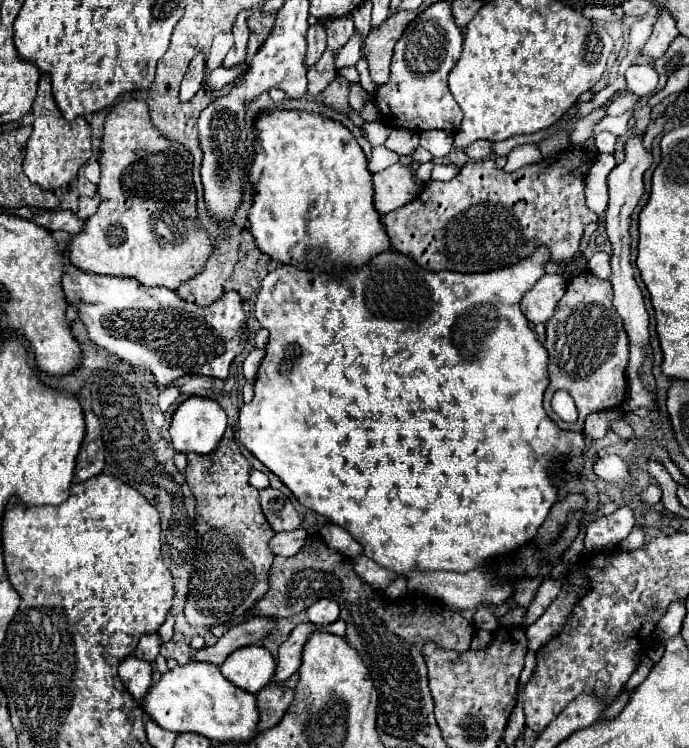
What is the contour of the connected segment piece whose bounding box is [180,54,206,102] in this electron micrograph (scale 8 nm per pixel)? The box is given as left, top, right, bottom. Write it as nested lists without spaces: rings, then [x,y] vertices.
[[[198,54],[190,66],[188,66],[188,72],[182,80],[182,86],[180,86],[180,100],[182,102],[188,102],[200,88],[202,88],[202,82],[204,82],[204,56]]]

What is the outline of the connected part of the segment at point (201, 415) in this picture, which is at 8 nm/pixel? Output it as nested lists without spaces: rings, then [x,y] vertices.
[[[190,396],[186,398],[176,412],[172,414],[170,422],[170,436],[172,436],[172,446],[178,452],[196,452],[196,454],[210,454],[216,450],[218,442],[222,440],[222,434],[226,430],[226,412],[224,408],[212,400],[212,398],[202,398],[202,396]]]

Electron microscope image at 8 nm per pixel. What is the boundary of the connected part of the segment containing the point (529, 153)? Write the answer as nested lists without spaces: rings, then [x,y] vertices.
[[[524,144],[524,146],[514,148],[514,150],[508,154],[508,162],[506,162],[504,170],[506,170],[506,172],[514,172],[514,170],[518,170],[518,168],[522,168],[522,166],[528,166],[528,164],[534,164],[534,162],[538,162],[538,160],[542,160],[542,154],[540,154],[538,146],[534,146],[534,144]]]

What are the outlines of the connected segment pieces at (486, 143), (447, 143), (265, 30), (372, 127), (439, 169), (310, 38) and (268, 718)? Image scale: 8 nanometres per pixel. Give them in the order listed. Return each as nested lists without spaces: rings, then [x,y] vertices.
[[[478,140],[478,142],[474,142],[474,144],[468,146],[466,154],[468,154],[472,160],[484,160],[484,158],[488,158],[488,156],[494,152],[492,146],[494,146],[494,142],[490,142],[490,140]]]
[[[446,130],[420,132],[420,146],[426,148],[434,158],[444,158],[452,150],[452,134]]]
[[[256,10],[254,14],[250,14],[248,18],[248,28],[250,28],[250,42],[248,42],[248,58],[252,58],[256,54],[256,50],[260,48],[260,44],[266,40],[266,36],[270,34],[274,26],[274,14],[266,16],[260,10]]]
[[[368,122],[368,124],[364,124],[364,136],[368,138],[368,142],[372,146],[384,144],[388,134],[390,134],[390,126],[386,126],[382,122]]]
[[[436,164],[432,170],[431,179],[447,182],[456,178],[458,172],[460,172],[460,168],[456,168],[452,164]]]
[[[322,24],[309,26],[306,39],[308,47],[305,63],[310,67],[320,60],[322,50],[324,50],[324,46],[326,46],[326,30],[324,30],[324,26],[322,26]]]
[[[270,682],[266,688],[262,688],[256,694],[256,698],[258,698],[258,708],[260,708],[258,730],[264,732],[268,728],[274,728],[282,720],[282,714],[286,714],[290,700],[294,698],[294,690],[282,684]]]

